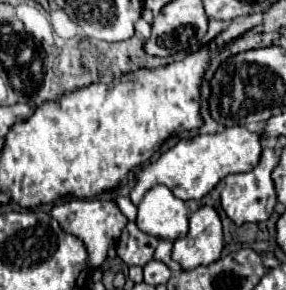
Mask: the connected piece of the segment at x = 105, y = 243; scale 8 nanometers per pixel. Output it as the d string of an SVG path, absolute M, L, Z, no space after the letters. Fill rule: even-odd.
M73 198L73 200L67 200L67 202L61 202L57 204L53 210L51 210L51 216L61 222L63 230L81 238L89 250L89 264L93 268L99 268L105 264L107 260L107 250L109 250L109 244L113 244L121 230L125 228L127 224L127 218L121 214L121 210L117 208L115 202L111 200L87 200L87 198Z

